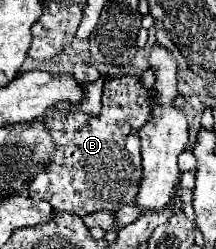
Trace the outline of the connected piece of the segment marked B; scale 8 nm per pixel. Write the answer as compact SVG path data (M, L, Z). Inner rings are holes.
M118 77L110 79L104 83L104 93L102 93L102 111L98 115L88 115L88 113L72 113L72 111L58 111L56 107L48 109L44 113L46 127L52 131L52 137L56 141L56 153L54 159L50 161L48 169L40 171L30 187L28 193L32 199L44 199L48 201L54 209L74 213L78 217L84 217L94 211L116 211L126 203L132 203L136 199L138 187L140 187L140 177L142 177L142 155L140 155L140 137L138 131L148 121L148 91L142 87L140 77Z

